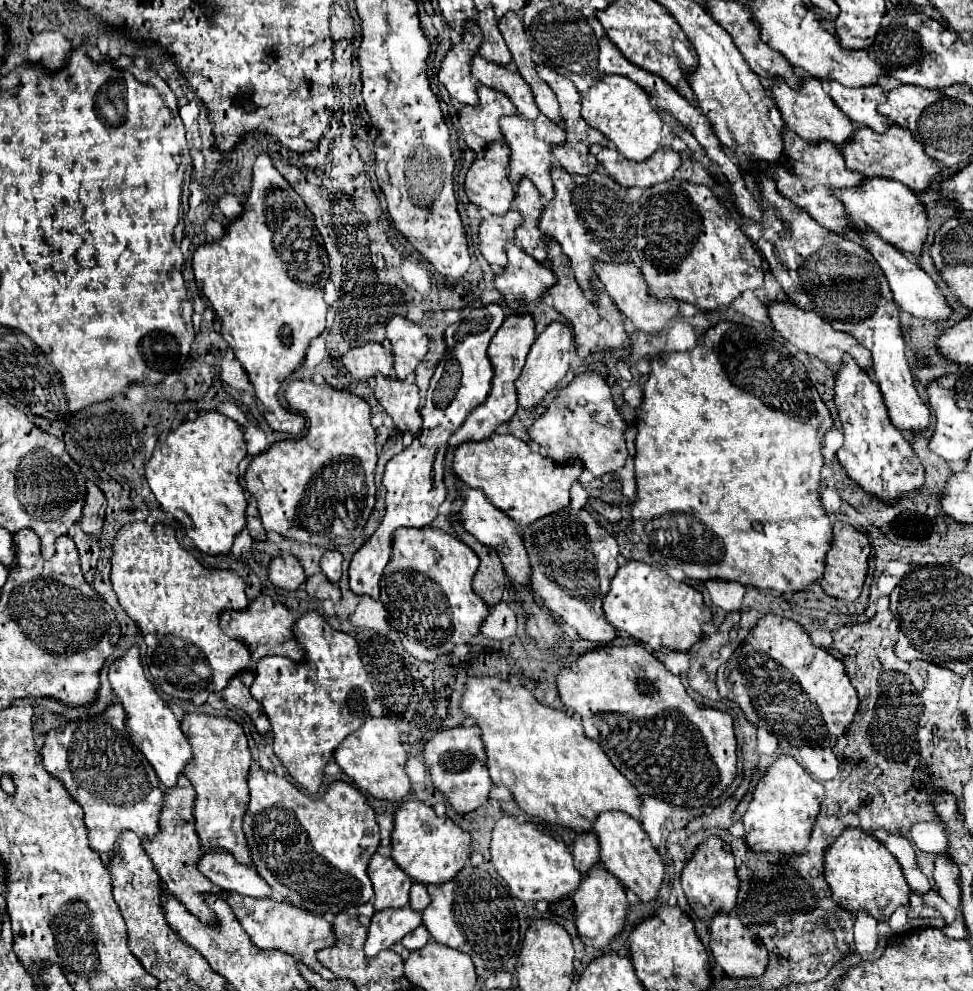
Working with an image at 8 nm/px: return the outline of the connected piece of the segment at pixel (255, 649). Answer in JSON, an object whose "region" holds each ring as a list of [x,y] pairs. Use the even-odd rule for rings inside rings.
{"region":[[[259,596],[243,612],[223,612],[221,630],[229,638],[243,642],[249,648],[253,662],[257,662],[265,656],[287,656],[287,658],[293,658],[295,662],[301,662],[301,658],[305,658],[305,652],[301,650],[301,646],[293,634],[295,620],[297,620],[297,616],[293,612],[289,612],[281,602],[277,602],[269,596]]]}

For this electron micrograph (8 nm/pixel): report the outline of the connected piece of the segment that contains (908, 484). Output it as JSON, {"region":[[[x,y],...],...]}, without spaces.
{"region":[[[845,356],[841,370],[835,376],[835,406],[839,410],[839,420],[843,422],[845,434],[845,442],[837,450],[837,458],[847,470],[849,478],[855,480],[863,492],[883,504],[895,504],[905,494],[915,492],[925,484],[925,468],[905,436],[899,434],[889,422],[879,386],[849,356]]]}

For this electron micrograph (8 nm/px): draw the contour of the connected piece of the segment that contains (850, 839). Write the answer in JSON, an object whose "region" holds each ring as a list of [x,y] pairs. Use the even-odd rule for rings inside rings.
{"region":[[[859,828],[845,830],[837,842],[825,852],[825,880],[831,886],[833,900],[849,912],[867,912],[883,922],[899,906],[909,906],[911,888],[903,876],[897,858],[869,832]]]}

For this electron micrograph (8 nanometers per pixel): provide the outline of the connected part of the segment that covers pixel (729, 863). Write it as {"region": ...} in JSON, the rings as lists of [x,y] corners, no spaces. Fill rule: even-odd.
{"region":[[[709,838],[703,846],[699,846],[693,854],[693,858],[687,862],[681,874],[683,892],[687,896],[689,906],[701,920],[711,920],[715,914],[731,912],[737,904],[737,892],[739,892],[739,878],[735,874],[733,854],[727,850],[727,846],[719,838]]]}

